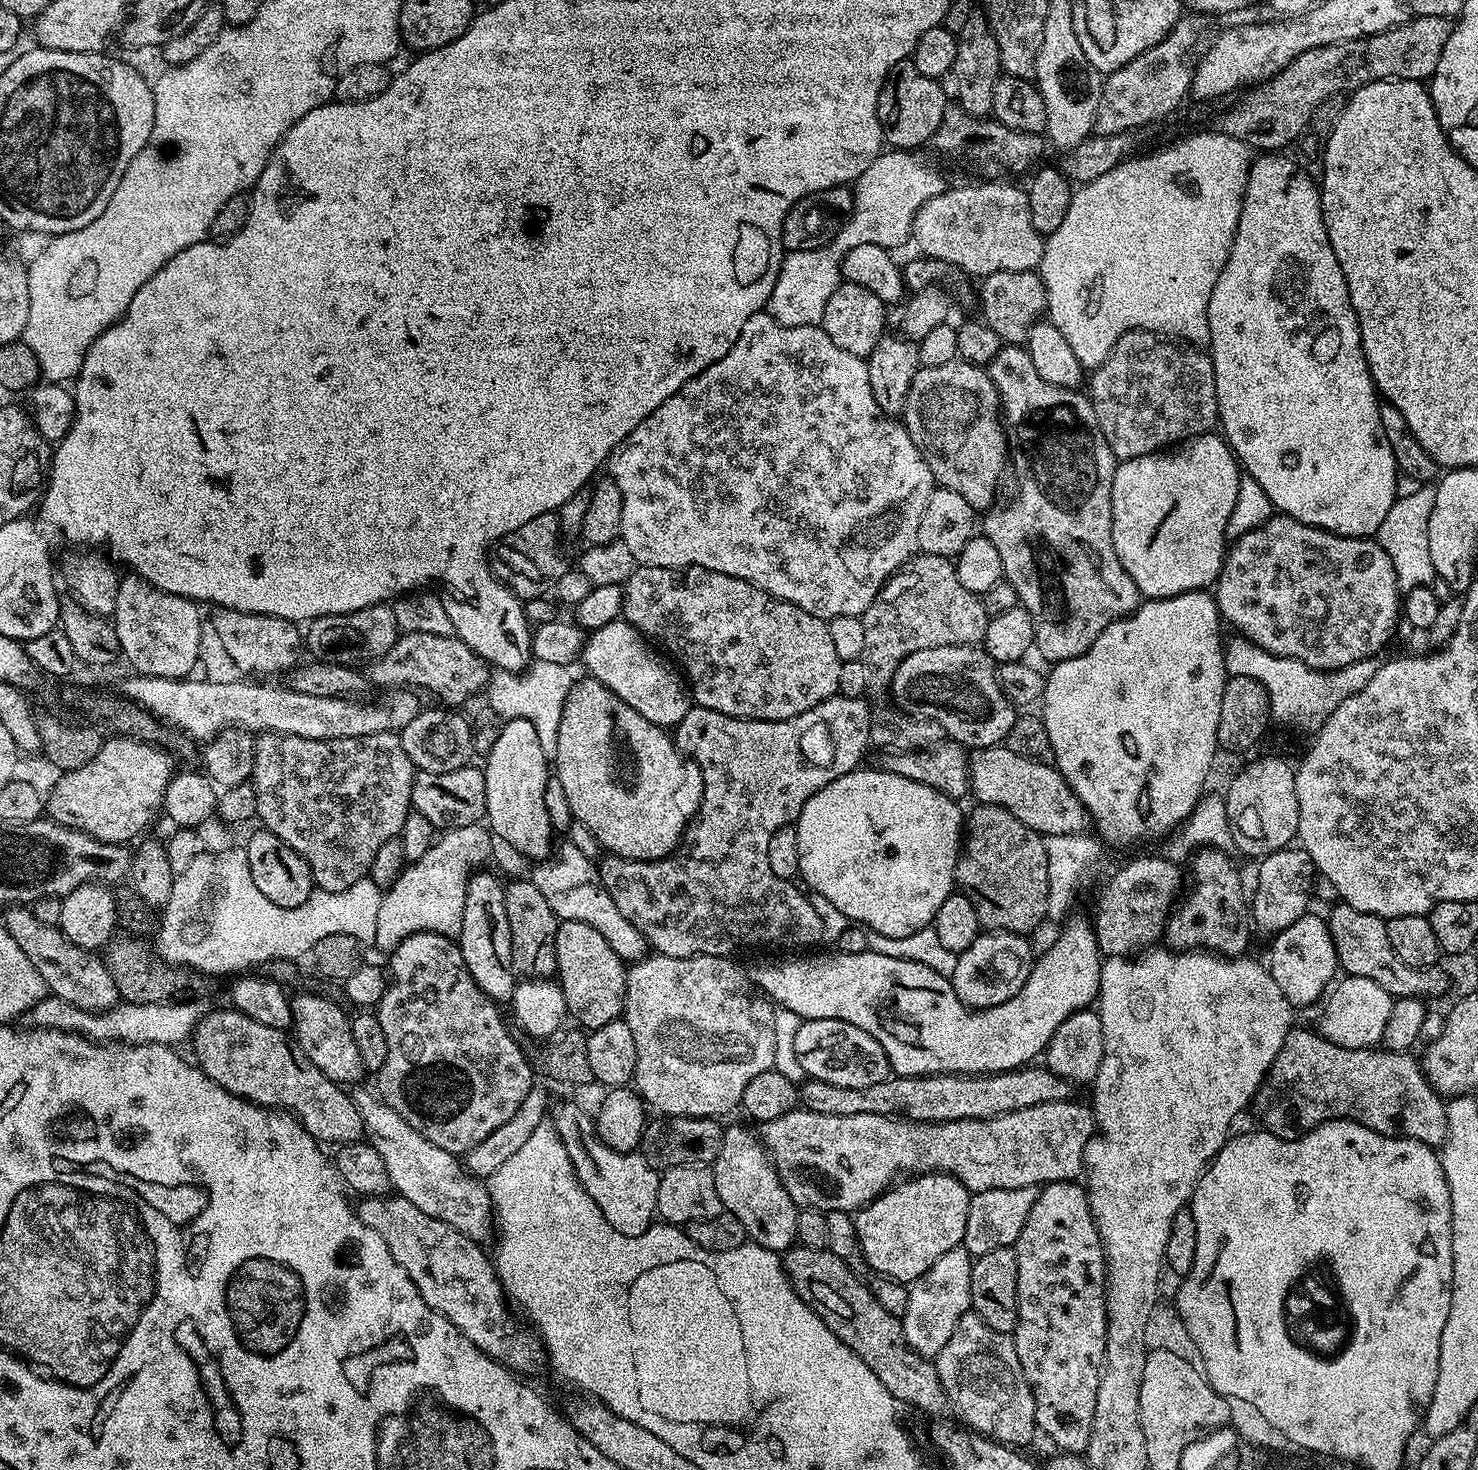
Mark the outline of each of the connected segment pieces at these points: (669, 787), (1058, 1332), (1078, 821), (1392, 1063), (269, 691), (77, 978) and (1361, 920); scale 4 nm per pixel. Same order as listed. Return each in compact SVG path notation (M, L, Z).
M583 679L573 683L564 703L554 757L554 774L566 790L573 821L585 825L605 853L622 860L662 860L671 856L680 847L690 820L676 797L684 784L682 753L661 725L642 718L638 710L626 706L602 682Z
M1070 1180L1043 1185L1014 1247L1018 1258L1018 1323L1014 1343L1018 1362L1034 1394L1036 1427L1050 1434L1060 1452L1087 1453L1096 1417L1100 1373L1104 1371L1108 1311L1104 1305L1104 1244L1088 1205L1085 1185Z
M997 746L995 748L978 748L970 756L970 792L982 804L1002 806L1018 818L1030 830L1040 833L1041 836L1054 834L1083 833L1089 827L1090 817L1082 802L1070 790L1070 786L1062 778L1060 771L1050 764L1039 764L1030 758L1022 758L1022 754L1014 754L1014 750Z
M1293 1026L1286 1034L1286 1038L1282 1042L1282 1050L1278 1050L1278 1058L1274 1058L1272 1069L1268 1072L1268 1077L1264 1079L1264 1083L1260 1085L1260 1091L1256 1093L1255 1103L1260 1104L1260 1120L1267 1131L1272 1132L1278 1138L1283 1140L1297 1140L1299 1136L1303 1136L1306 1132L1313 1132L1320 1124L1324 1124L1328 1120L1353 1120L1362 1126L1366 1126L1370 1130L1374 1130L1378 1134L1386 1134L1387 1136L1401 1136L1402 1138L1410 1138L1417 1140L1423 1144L1431 1144L1433 1146L1443 1145L1446 1138L1446 1100L1441 1096L1435 1088L1430 1086L1430 1082L1424 1076L1424 1070L1419 1059L1412 1057L1411 1051L1407 1052L1391 1052L1389 1048L1383 1046L1375 1046L1362 1049L1347 1049L1346 1046L1335 1045L1334 1042L1328 1041L1320 1035L1320 1033L1311 1028L1300 1028Z
M136 674L123 681L123 695L137 708L143 708L156 717L161 724L179 730L196 742L207 742L229 728L253 734L280 732L284 736L311 740L369 736L375 732L404 728L410 718L422 711L421 697L412 690L385 691L380 704L372 705L359 704L359 699L347 696L318 698L318 694L294 692L287 687L275 688L272 685L275 683L253 682L248 678L228 680L225 684L219 684L216 680L196 679L171 680Z
M13 906L3 913L2 922L6 930L10 930L10 938L22 946L22 954L34 962L34 970L42 974L45 989L51 995L66 999L82 1010L92 1012L105 1012L115 1007L120 1000L120 992L108 971L107 965L99 955L93 954L89 949L74 946L60 932L57 926L46 926L34 918L31 907Z
M1343 902L1337 903L1331 910L1333 912L1327 913L1326 919L1336 947L1336 962L1347 975L1370 978L1388 991L1393 998L1402 996L1429 998L1428 996L1447 994L1448 976L1443 972L1443 967L1415 968L1402 962L1402 958L1394 954L1394 946L1390 946L1390 938L1386 934L1388 921L1385 917L1359 912L1354 910L1354 906Z

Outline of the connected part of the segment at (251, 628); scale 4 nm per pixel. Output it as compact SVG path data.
M220 608L212 616L212 628L220 648L232 659L237 673L252 678L276 678L291 673L301 663L302 632L293 621L263 616L253 612L239 612L233 608Z

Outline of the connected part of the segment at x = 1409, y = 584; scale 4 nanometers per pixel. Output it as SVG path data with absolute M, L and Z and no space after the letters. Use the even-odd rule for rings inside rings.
M1416 486L1413 492L1397 495L1396 501L1390 506L1390 514L1382 518L1382 526L1378 526L1375 540L1390 554L1390 562L1394 562L1394 574L1400 583L1401 593L1408 593L1412 588L1423 588L1431 585L1432 581L1437 579L1434 570L1434 562L1430 562L1430 513L1434 511L1434 498L1436 497L1435 487Z

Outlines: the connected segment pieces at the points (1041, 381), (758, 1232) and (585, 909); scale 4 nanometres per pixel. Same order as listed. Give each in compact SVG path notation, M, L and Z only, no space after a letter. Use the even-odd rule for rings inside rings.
M1001 347L1000 353L986 366L986 371L1000 395L1003 419L1005 421L1016 420L1016 425L1010 428L1011 435L1014 440L1014 435L1016 435L1017 442L1028 451L1029 457L1020 456L1016 460L1016 497L1005 508L993 506L983 513L982 534L986 538L990 538L990 542L994 542L994 547L998 549L998 554L1002 557L1004 579L1010 582L1010 586L1014 586L1019 607L1024 608L1034 622L1035 651L1037 653L1040 651L1041 658L1048 660L1047 662L1078 658L1078 654L1086 654L1086 650L1090 650L1090 646L1096 641L1098 634L1102 634L1102 630L1106 630L1106 626L1110 626L1115 620L1131 616L1142 603L1138 586L1134 586L1134 578L1130 578L1130 574L1126 574L1122 562L1118 562L1118 554L1114 550L1112 541L1112 483L1118 461L1098 426L1098 418L1092 409L1091 399L1085 393L1083 396L1083 391L1054 386L1050 382L1046 382L1046 378L1040 377L1038 370L1034 370L1034 362L1030 362L1027 347Z
M729 1123L724 1130L722 1150L718 1150L718 1158L710 1165L710 1171L724 1211L742 1222L751 1243L781 1254L797 1243L798 1206L790 1194L786 1194L786 1186L776 1173L768 1149L753 1129L751 1132L740 1124Z
M564 842L561 848L557 847L554 854L539 861L536 868L530 873L534 886L538 886L542 898L546 898L550 910L554 910L557 921L573 920L586 922L586 926L594 926L606 942L610 942L610 950L618 954L618 958L625 962L643 960L649 951L648 939L614 906L614 898L610 898L608 891L600 883L600 870L595 859L585 856L576 846Z

